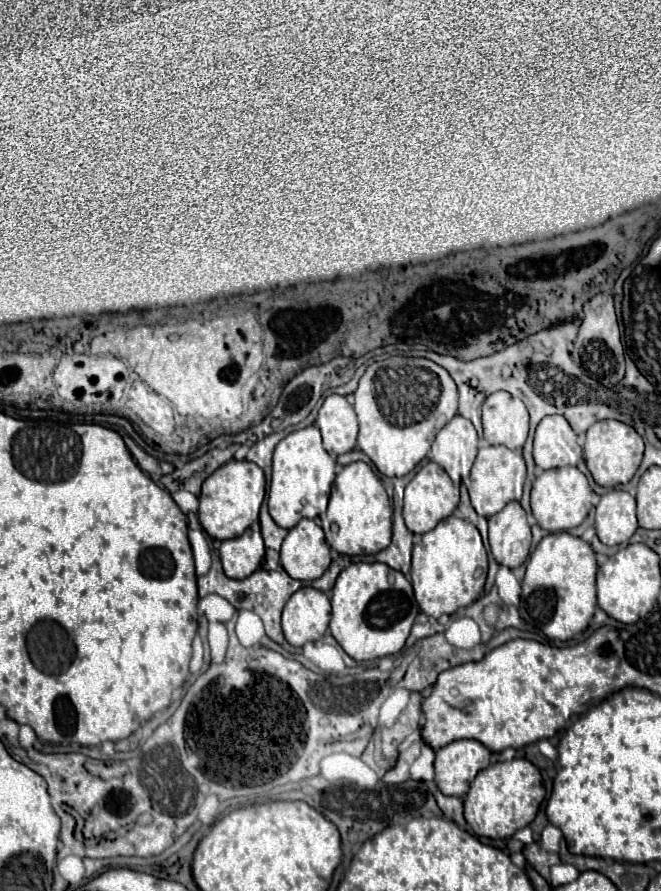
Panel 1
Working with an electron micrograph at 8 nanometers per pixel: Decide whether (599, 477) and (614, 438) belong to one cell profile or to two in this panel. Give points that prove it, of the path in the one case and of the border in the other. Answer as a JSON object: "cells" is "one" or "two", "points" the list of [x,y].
{"cells":"one","points":[[598,467]]}

